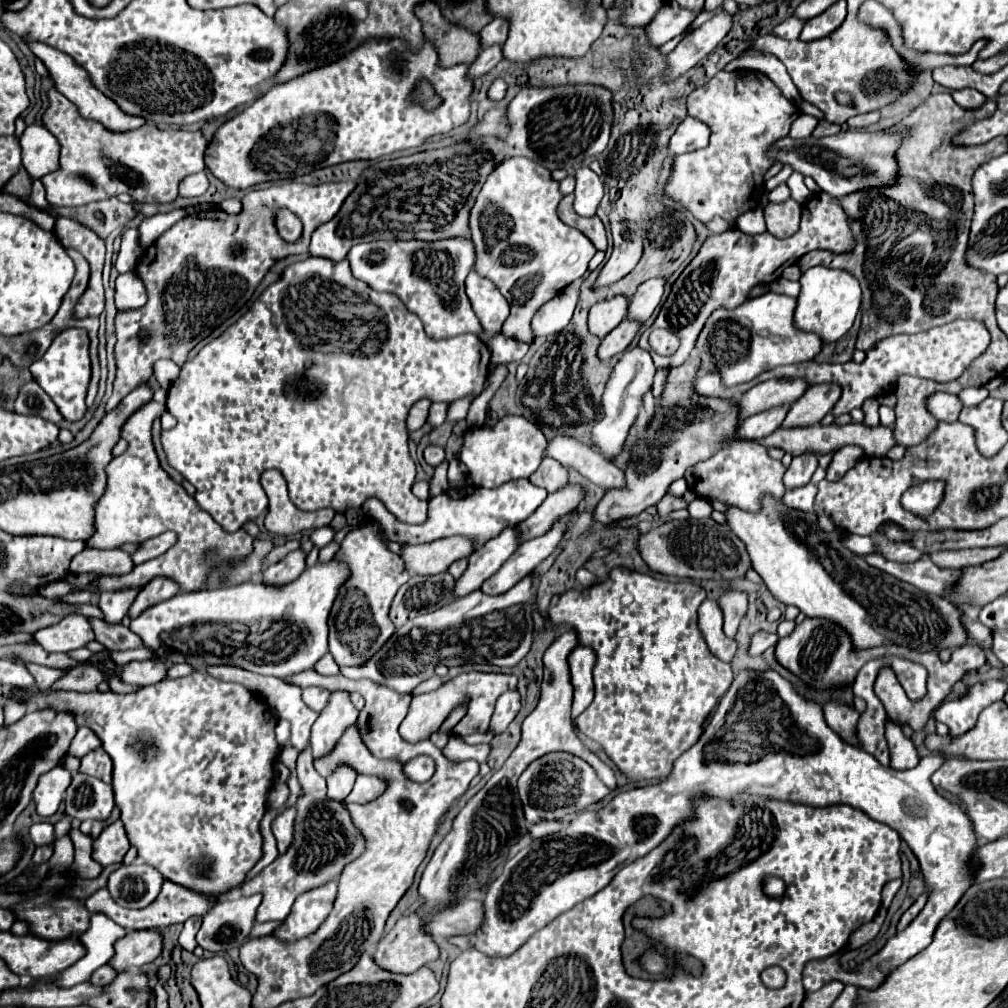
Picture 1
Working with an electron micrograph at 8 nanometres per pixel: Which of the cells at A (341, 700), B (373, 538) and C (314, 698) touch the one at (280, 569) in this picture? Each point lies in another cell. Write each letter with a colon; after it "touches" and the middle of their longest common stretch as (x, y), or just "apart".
A: apart
B: apart
C: apart

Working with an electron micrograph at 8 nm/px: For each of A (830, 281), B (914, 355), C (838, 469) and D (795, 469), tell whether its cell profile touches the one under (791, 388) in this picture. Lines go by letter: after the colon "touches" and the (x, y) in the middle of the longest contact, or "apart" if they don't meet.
A: apart
B: touches (787, 378)
C: apart
D: apart

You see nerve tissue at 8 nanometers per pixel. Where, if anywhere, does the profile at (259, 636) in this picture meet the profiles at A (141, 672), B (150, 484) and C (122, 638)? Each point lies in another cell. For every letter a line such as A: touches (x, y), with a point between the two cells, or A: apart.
A: touches (163, 662)
B: touches (192, 590)
C: touches (137, 634)

